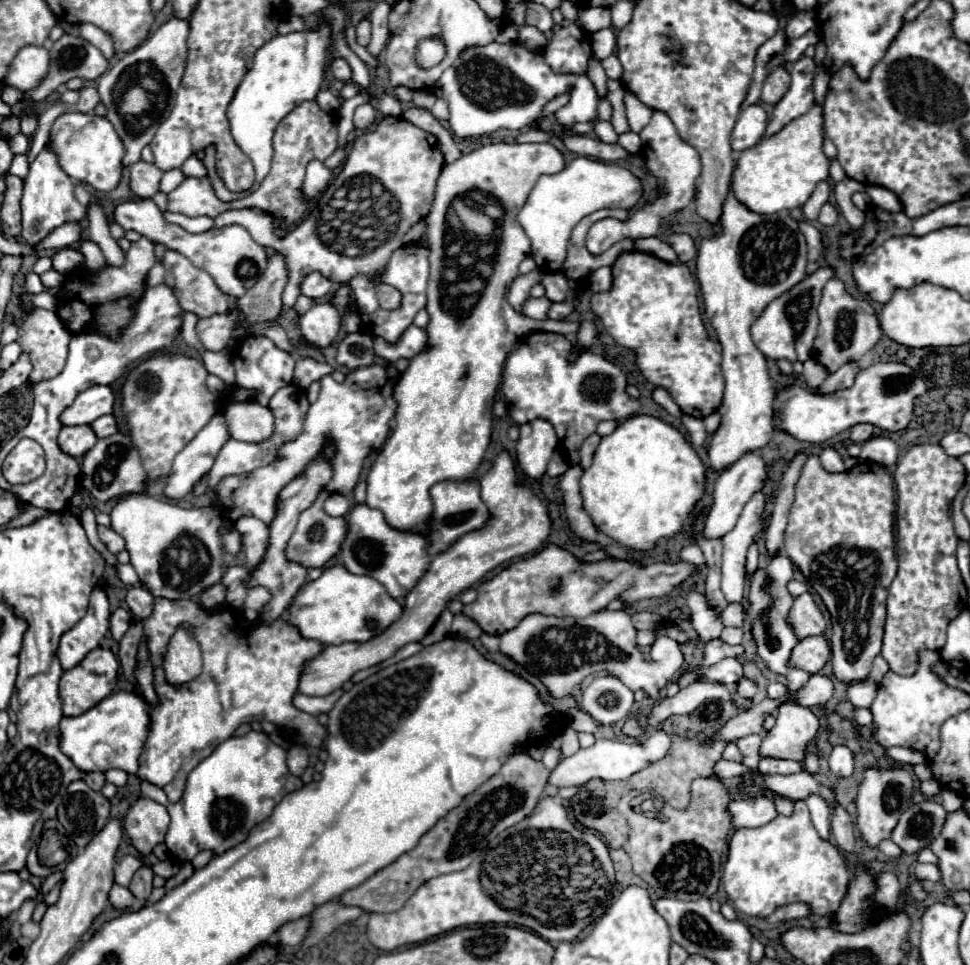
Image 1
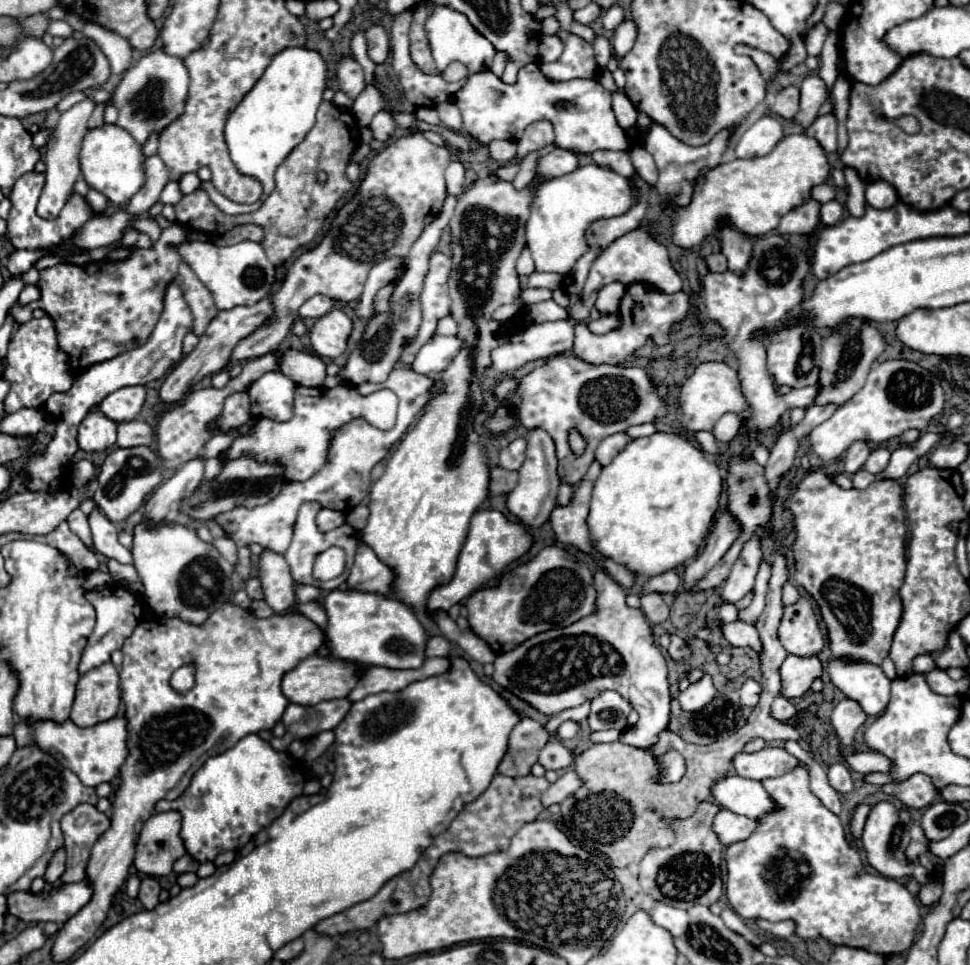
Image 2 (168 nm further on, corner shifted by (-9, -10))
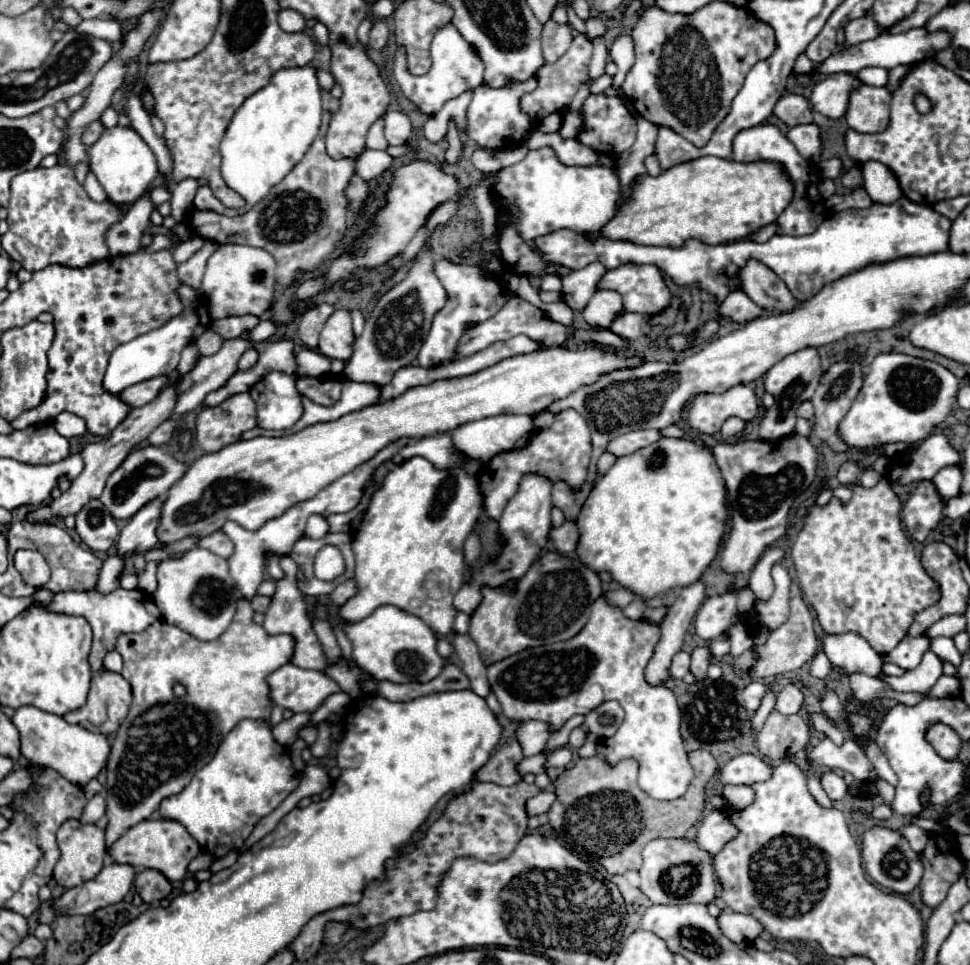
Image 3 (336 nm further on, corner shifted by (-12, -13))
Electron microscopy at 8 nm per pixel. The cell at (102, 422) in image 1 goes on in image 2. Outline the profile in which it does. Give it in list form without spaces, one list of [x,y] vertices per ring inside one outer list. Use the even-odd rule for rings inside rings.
[[[132,420],[122,422],[118,426],[118,446],[132,448],[132,446],[150,446],[154,440],[154,428],[148,422]]]

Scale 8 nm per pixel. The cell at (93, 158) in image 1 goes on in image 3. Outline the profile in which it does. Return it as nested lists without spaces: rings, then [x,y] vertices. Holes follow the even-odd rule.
[[[121,125],[105,129],[103,135],[97,139],[97,143],[93,143],[87,149],[87,153],[89,153],[91,173],[97,177],[107,197],[115,205],[131,205],[133,201],[137,201],[155,183],[155,177],[159,175],[159,167],[153,151],[139,137],[135,129],[123,129]]]

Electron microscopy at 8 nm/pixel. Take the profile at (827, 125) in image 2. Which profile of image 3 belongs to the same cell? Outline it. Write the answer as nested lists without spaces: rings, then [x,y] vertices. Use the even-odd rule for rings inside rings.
[[[815,123],[791,127],[787,137],[805,159],[813,163],[821,161],[821,129]]]

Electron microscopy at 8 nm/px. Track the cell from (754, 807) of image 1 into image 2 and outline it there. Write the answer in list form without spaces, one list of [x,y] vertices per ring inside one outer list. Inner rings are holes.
[[[720,810],[714,818],[714,824],[712,824],[714,834],[720,838],[720,842],[724,846],[746,840],[754,832],[754,828],[756,828],[756,820],[738,816],[730,810]]]

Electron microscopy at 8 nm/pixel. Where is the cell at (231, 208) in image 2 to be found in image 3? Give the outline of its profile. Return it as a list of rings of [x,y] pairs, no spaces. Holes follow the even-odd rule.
[[[311,65],[279,69],[271,77],[269,85],[245,99],[245,103],[235,111],[221,141],[221,175],[233,191],[245,197],[247,205],[243,209],[227,209],[213,193],[209,193],[207,187],[199,187],[193,207],[211,209],[229,217],[247,213],[303,159],[311,141],[319,133],[319,125],[321,87],[317,81],[317,69]]]

